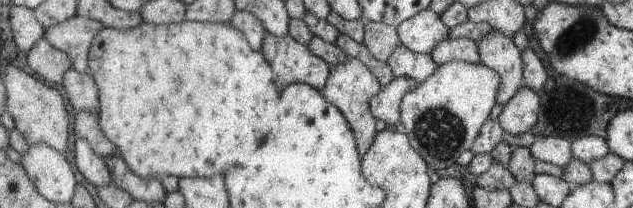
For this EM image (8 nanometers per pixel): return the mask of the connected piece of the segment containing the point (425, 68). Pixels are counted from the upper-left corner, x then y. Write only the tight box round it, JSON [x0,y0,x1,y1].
[386,44,439,84]

